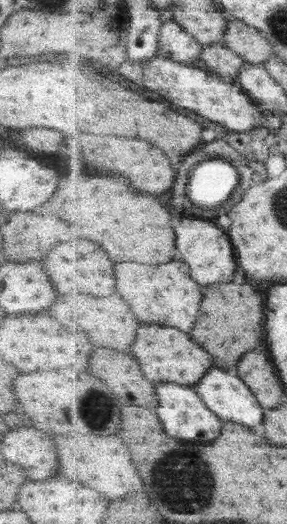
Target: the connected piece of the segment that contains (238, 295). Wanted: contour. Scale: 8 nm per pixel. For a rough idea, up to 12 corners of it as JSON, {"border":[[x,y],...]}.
{"border":[[251,284],[203,286],[189,332],[231,368],[263,340],[265,304]]}

